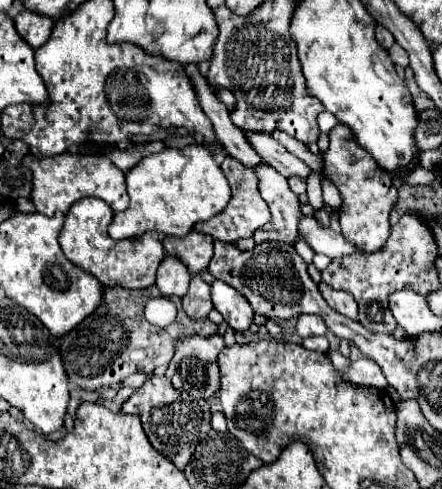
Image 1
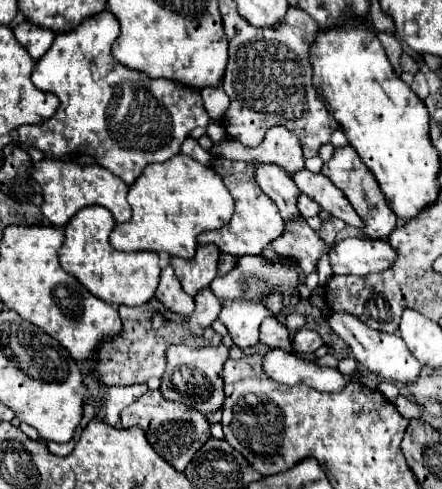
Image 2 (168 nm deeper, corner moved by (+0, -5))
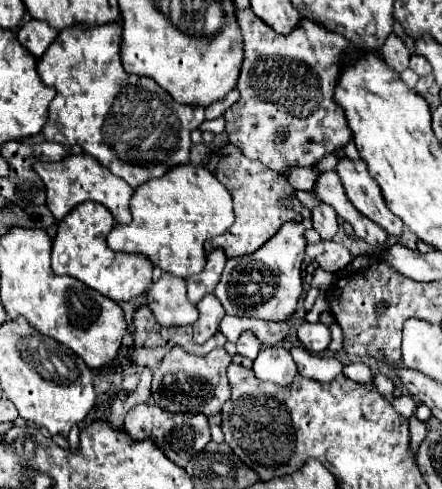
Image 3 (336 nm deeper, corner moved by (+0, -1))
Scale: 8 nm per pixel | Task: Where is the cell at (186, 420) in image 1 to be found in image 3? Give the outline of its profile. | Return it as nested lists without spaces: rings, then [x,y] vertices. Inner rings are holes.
[[[139,403],[135,405],[127,417],[125,417],[125,431],[133,437],[133,439],[153,439],[155,445],[179,467],[185,467],[189,463],[189,459],[201,451],[209,441],[209,423],[207,423],[207,415],[173,415],[171,411],[161,411],[161,407],[155,405],[147,405],[147,403]]]

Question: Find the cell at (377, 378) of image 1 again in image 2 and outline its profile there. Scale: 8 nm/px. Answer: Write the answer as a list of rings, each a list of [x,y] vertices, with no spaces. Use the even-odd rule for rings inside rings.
[[[269,349],[263,357],[263,371],[269,379],[283,383],[283,385],[309,385],[317,391],[341,391],[345,383],[359,381],[361,373],[355,373],[353,377],[341,375],[337,369],[321,367],[315,361],[301,359],[293,353],[287,353],[283,349]]]

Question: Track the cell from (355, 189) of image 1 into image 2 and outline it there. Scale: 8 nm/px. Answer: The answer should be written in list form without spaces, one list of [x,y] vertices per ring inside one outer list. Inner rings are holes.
[[[341,147],[341,149],[335,149],[333,157],[329,163],[323,165],[323,175],[327,175],[343,193],[345,197],[349,199],[351,207],[357,211],[357,215],[361,215],[361,219],[365,221],[365,227],[363,227],[363,235],[365,237],[371,237],[371,239],[385,239],[397,225],[397,217],[395,213],[389,209],[377,181],[373,179],[373,173],[365,167],[365,163],[361,163],[357,151],[353,151],[353,147]]]

